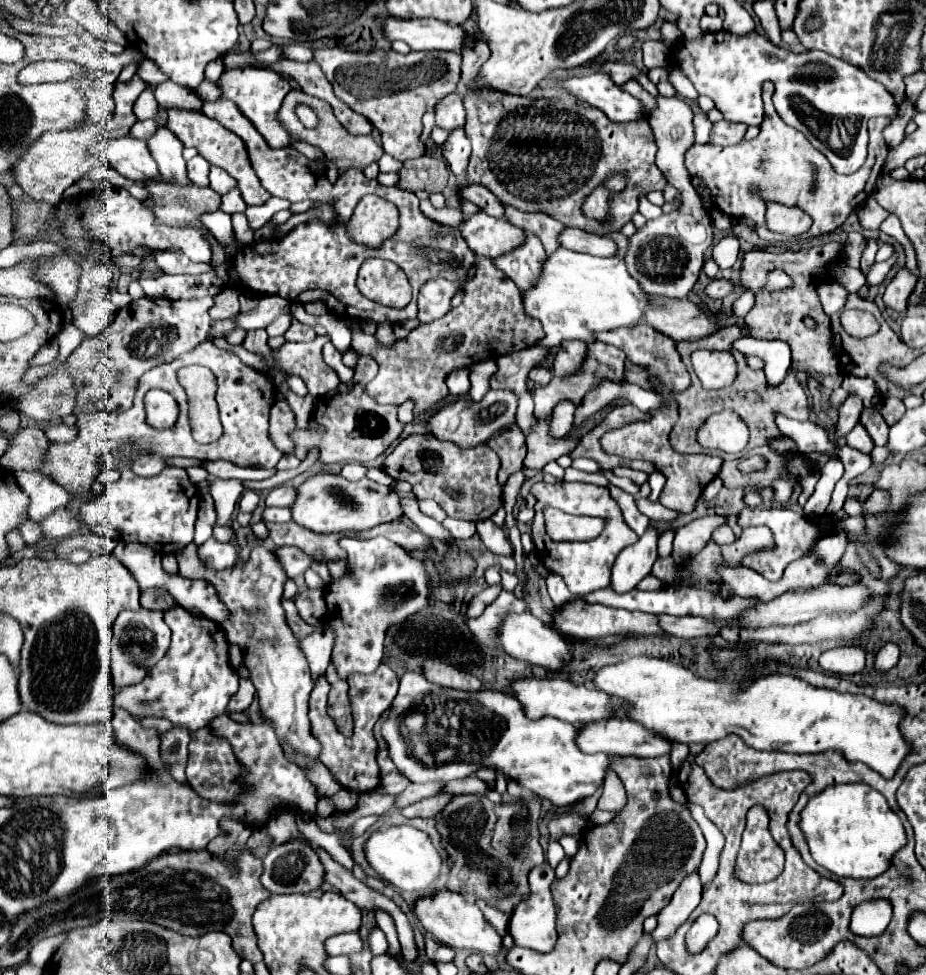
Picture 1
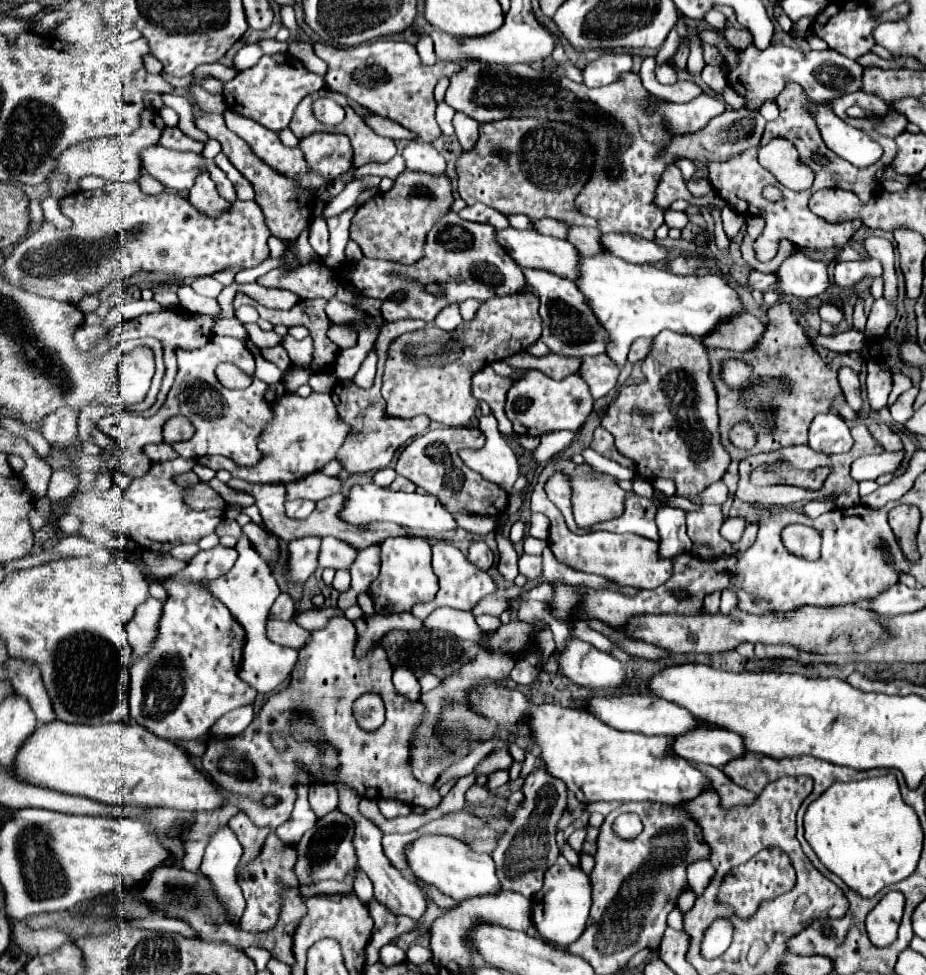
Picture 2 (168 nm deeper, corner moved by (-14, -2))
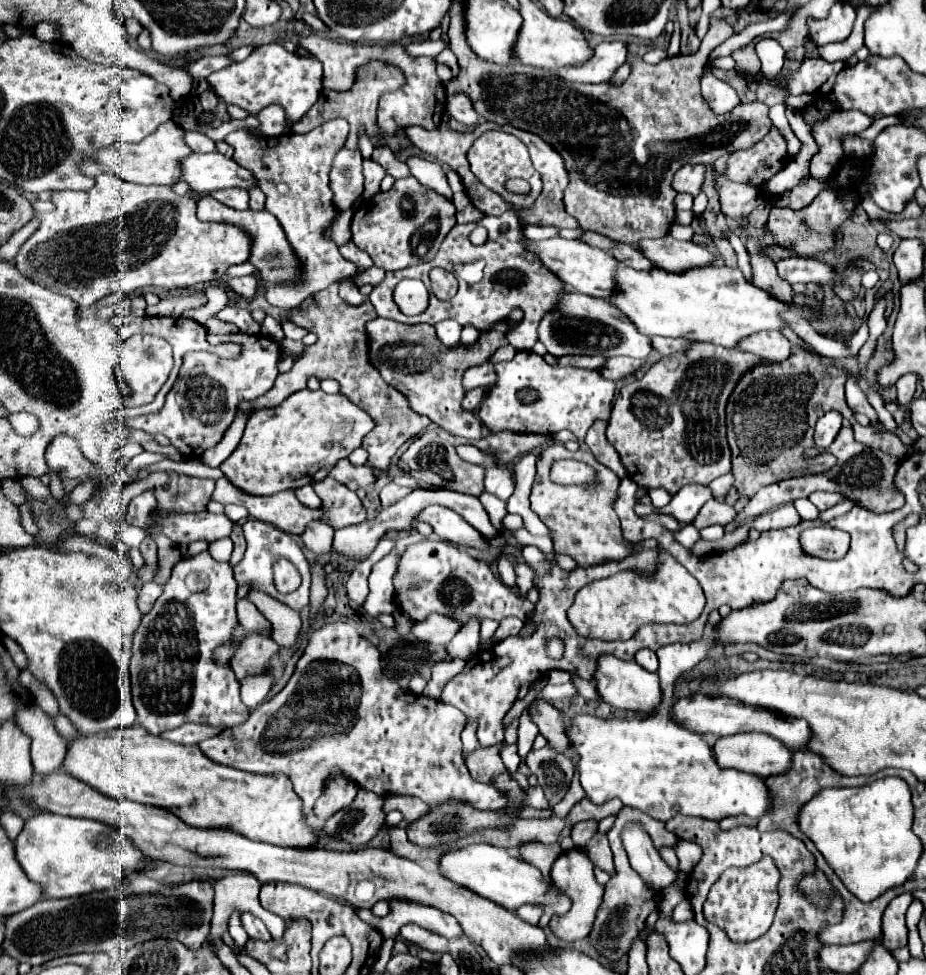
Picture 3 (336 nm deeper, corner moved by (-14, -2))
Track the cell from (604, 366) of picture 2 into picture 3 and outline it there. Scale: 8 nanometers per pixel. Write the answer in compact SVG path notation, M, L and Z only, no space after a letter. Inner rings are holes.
M615 357L615 359L605 359L605 365L599 369L601 377L611 379L611 381L619 381L631 373L635 373L645 361L639 359L627 359L627 357Z

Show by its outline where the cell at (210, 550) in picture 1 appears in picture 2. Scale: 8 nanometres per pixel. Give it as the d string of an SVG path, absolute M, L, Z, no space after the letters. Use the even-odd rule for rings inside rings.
M217 545L209 551L199 551L179 573L163 581L167 599L159 619L159 635L155 635L153 651L133 661L129 699L131 719L157 737L167 737L167 741L199 739L227 711L255 701L257 691L237 677L245 631L231 611L203 585L203 581L227 575L235 559L235 549Z

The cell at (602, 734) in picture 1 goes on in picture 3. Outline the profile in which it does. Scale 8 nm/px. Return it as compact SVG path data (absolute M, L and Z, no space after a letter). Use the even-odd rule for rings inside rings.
M739 733L719 737L713 745L713 757L719 767L733 767L743 773L767 777L787 771L791 751L771 735Z

